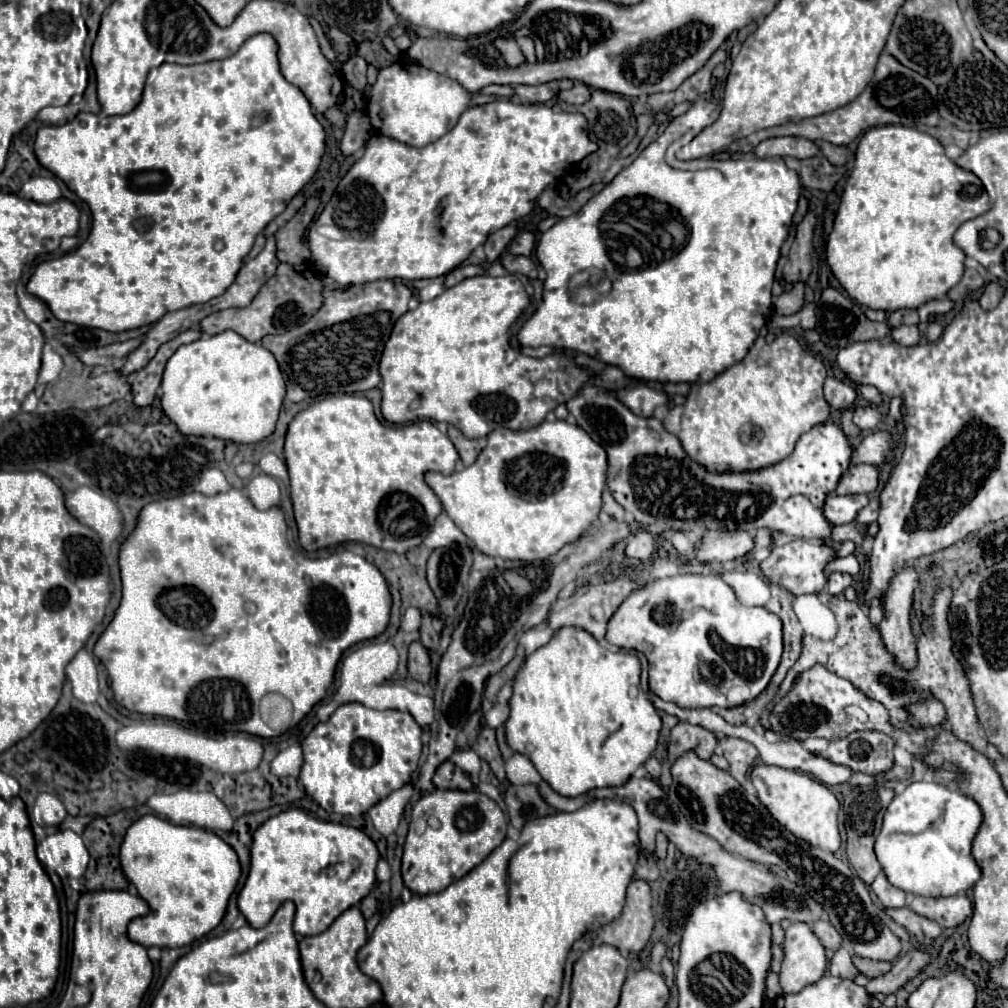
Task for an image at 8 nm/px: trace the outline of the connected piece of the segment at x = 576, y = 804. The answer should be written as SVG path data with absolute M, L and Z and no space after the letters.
M544 781L538 785L540 787L540 793L542 793L542 797L554 807L554 809L558 809L558 811L578 811L580 807L584 807L584 805L588 805L592 799L588 799L586 795L582 795L582 797L564 797L564 795L558 795L556 791L552 791Z

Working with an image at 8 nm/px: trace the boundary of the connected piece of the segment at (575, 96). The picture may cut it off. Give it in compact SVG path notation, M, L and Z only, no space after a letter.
M574 81L574 87L558 93L558 99L566 101L566 103L586 103L590 99L590 89L584 83Z

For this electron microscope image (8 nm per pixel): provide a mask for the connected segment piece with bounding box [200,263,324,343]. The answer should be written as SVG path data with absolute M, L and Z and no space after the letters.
M280 263L276 275L260 289L260 293L254 297L254 301L244 307L244 309L224 309L218 313L208 315L202 323L200 329L208 335L218 335L222 331L236 331L242 337L246 337L252 343L258 343L262 337L266 335L278 335L278 333L286 333L306 321L310 321L310 317L314 317L314 313L318 313L318 309L322 307L324 301L324 281L318 275L316 269L312 267L294 267L290 263Z

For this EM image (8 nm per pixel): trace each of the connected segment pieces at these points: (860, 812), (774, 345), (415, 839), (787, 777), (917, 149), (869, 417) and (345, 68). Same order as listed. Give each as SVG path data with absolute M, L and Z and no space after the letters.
M856 785L856 787L850 787L848 793L844 795L842 811L844 811L844 827L846 827L848 861L854 867L854 871L858 873L858 877L868 885L876 879L878 873L882 873L882 867L874 853L874 841L882 829L884 813L886 813L890 801L894 799L894 795L896 795L896 791L886 785Z
M780 335L772 343L760 337L742 363L732 365L710 383L694 383L686 403L672 407L664 425L680 439L688 455L710 471L756 471L788 457L802 433L830 419L830 407L822 395L824 379L824 363L808 355L794 337Z
M432 791L413 806L403 846L401 874L412 893L444 891L456 879L480 865L504 839L508 821L496 801L478 791Z
M756 765L750 771L752 785L756 787L756 795L762 805L770 811L770 815L792 831L796 837L808 841L810 845L836 851L840 847L840 833L838 833L838 809L840 803L834 793L814 777L802 771L790 771L776 765Z
M884 125L884 127L874 127L870 131L864 133L864 137L860 139L858 151L856 151L856 161L854 161L854 169L852 175L846 181L844 193L842 193L842 201L840 201L840 209L838 215L834 219L834 229L828 237L826 243L826 261L830 265L830 271L834 273L834 277L840 281L840 285L848 291L848 295L852 299L856 299L860 305L866 305L870 309L880 309L880 311L896 311L896 309L918 309L920 305L934 301L934 299L942 299L948 295L948 291L962 279L964 275L964 259L966 253L952 243L952 235L956 233L956 229L972 219L978 217L982 213L986 213L990 209L990 199L988 193L982 185L982 181L970 173L960 169L958 165L954 165L946 155L944 155L944 147L938 143L938 139L912 129L912 127L904 127L904 125Z
M864 405L864 407L856 407L854 409L854 425L858 425L862 431L870 431L878 425L880 421L880 409L872 407L872 405Z
M352 55L344 65L342 65L342 77L360 93L366 91L366 74L368 64L362 57Z

